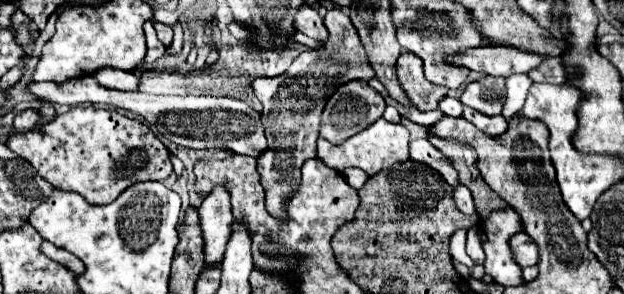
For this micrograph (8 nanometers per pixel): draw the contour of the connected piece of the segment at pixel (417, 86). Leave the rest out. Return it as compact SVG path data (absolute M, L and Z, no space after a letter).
M402 51L396 63L398 69L398 79L402 89L406 91L408 99L414 101L414 105L420 111L432 111L436 109L440 97L446 95L446 87L438 87L426 81L424 71L422 71L422 61L414 53Z

